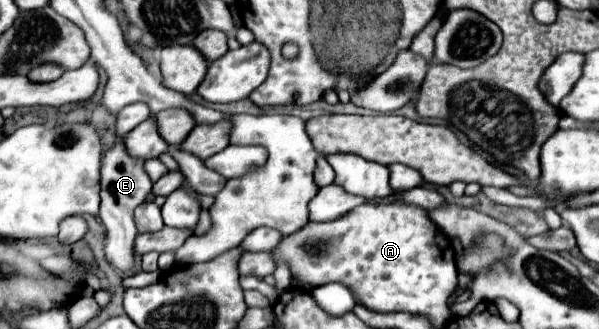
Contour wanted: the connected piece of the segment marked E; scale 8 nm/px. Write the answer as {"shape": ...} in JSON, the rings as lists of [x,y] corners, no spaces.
{"shape":[[[116,138],[116,142],[104,152],[102,158],[102,204],[100,204],[100,220],[106,226],[106,258],[118,270],[130,270],[134,266],[134,238],[136,226],[132,220],[134,208],[146,200],[152,190],[152,180],[144,170],[142,158],[134,158],[128,154],[124,146],[124,138]]]}

